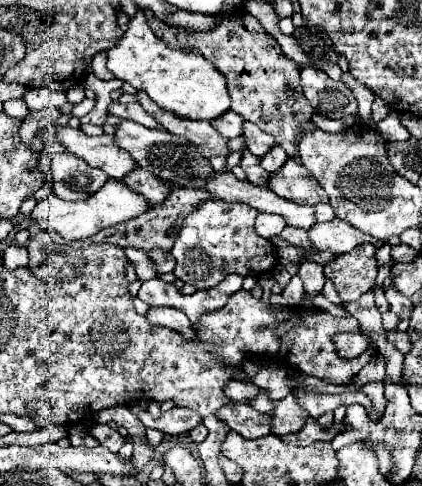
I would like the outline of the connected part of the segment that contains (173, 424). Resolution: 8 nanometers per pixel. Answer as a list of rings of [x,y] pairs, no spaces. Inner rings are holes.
[[[172,408],[168,412],[162,412],[159,418],[153,417],[148,410],[143,410],[138,413],[138,417],[146,428],[156,428],[172,436],[190,432],[202,422],[198,412],[192,412],[186,408]]]

